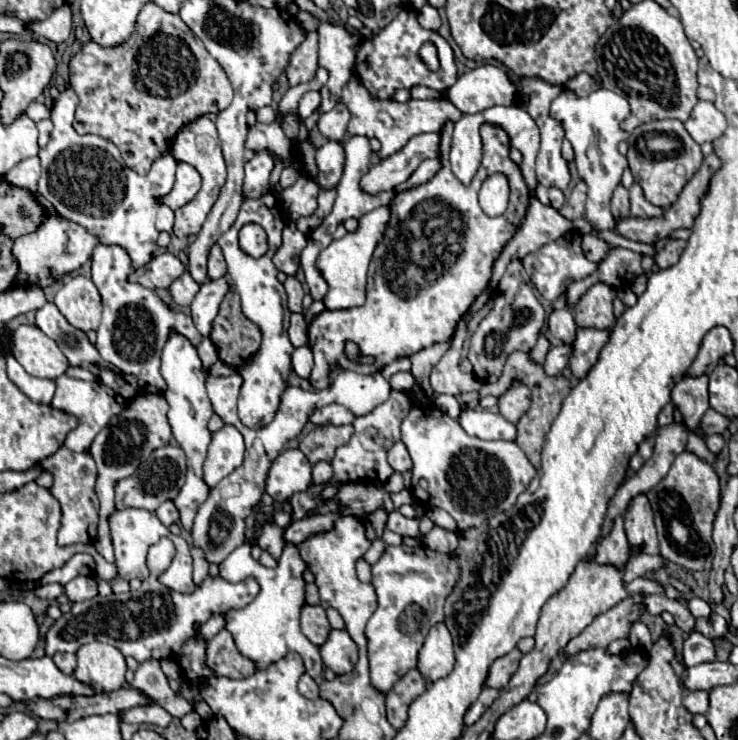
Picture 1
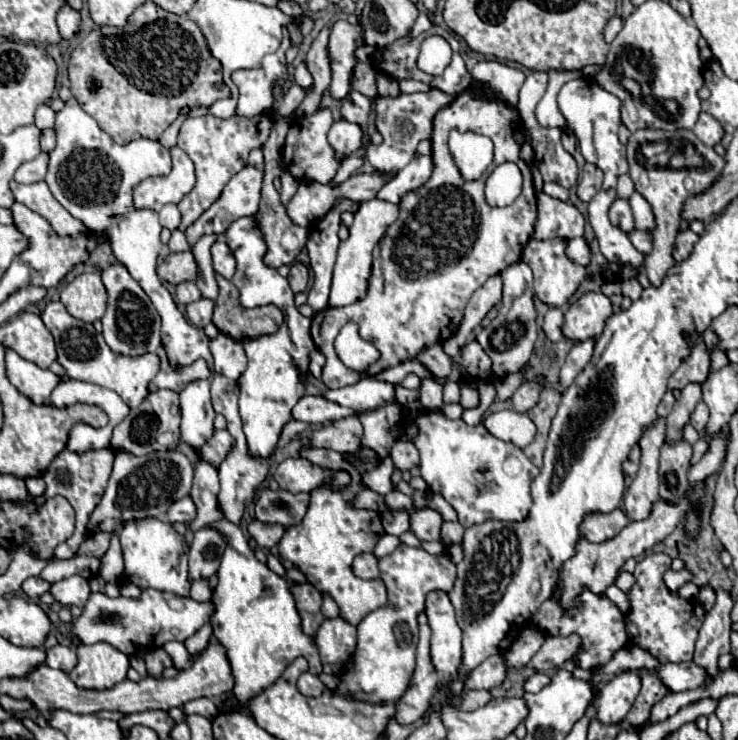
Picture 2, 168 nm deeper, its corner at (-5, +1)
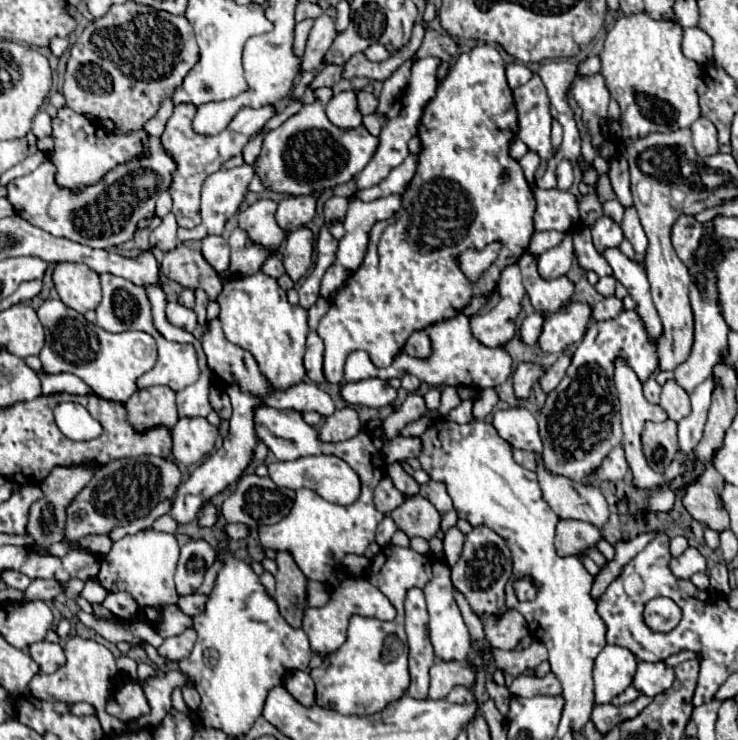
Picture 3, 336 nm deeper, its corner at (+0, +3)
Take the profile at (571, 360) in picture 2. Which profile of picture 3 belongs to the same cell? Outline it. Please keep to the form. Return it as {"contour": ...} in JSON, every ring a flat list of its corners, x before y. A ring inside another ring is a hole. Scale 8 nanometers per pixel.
{"contour":[[562,355,562,357,546,371,546,375,540,379,540,387,542,387,544,393,550,393,550,391,562,381,562,377,566,375,568,365,570,365,570,357,568,357,568,355]]}

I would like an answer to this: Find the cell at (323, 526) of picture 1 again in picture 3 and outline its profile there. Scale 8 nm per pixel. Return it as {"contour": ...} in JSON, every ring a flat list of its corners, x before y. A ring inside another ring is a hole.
{"contour":[[236,523,236,525,224,525,222,527,222,533,224,533,224,537,236,541,236,539,242,539,242,537,248,535,248,527,244,527,240,523]]}

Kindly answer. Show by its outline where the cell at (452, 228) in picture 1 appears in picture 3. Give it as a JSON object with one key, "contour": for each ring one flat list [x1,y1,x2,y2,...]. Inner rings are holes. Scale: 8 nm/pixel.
{"contour":[[476,45,468,53,458,55,458,59,450,65,446,77,438,81,436,95,426,105,426,117,420,119,418,137,422,141,422,149,418,153,416,175,402,195,404,213,400,213,398,219,386,219,374,225,362,265,348,277,340,291,330,295,330,309,318,323,318,335,322,337,326,347,326,381,342,383,344,361,356,349,366,351,376,367,388,367,394,355,400,353,412,331,450,319,462,313,462,307,468,307,470,299,474,299,476,295,484,297,492,293,502,269,516,263,520,255,524,255,534,235,532,217,536,201,524,179,522,167,508,153,510,141,518,131,518,119,512,89,506,83,504,65,506,63,496,47],[492,241,502,241,498,259,478,283,468,283,468,279,452,259,470,247,484,249]]}

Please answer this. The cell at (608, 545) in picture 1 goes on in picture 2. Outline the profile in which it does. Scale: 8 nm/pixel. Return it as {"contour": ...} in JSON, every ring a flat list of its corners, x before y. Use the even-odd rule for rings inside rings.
{"contour":[[615,509,613,513,607,515,601,513,587,515,581,525,581,531,587,541,601,543,609,541,609,537,615,537,621,529,625,529,625,525,629,525,629,517,621,509]]}

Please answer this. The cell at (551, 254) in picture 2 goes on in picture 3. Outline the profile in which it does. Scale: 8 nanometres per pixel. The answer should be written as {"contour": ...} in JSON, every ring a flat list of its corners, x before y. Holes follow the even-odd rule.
{"contour":[[524,253,518,261,518,267,522,271,522,281,532,307,542,315,550,315,570,301,574,293,574,285,566,277,558,277,552,281,542,279,536,271,536,261,538,261,536,257]]}

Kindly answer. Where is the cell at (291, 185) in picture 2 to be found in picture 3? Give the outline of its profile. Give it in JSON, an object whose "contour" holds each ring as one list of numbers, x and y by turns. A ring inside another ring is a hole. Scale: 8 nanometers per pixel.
{"contour":[[260,199,236,215,236,225,246,231,248,239,260,247,266,247,270,253,276,253,286,237,274,219,274,211,276,201]]}

